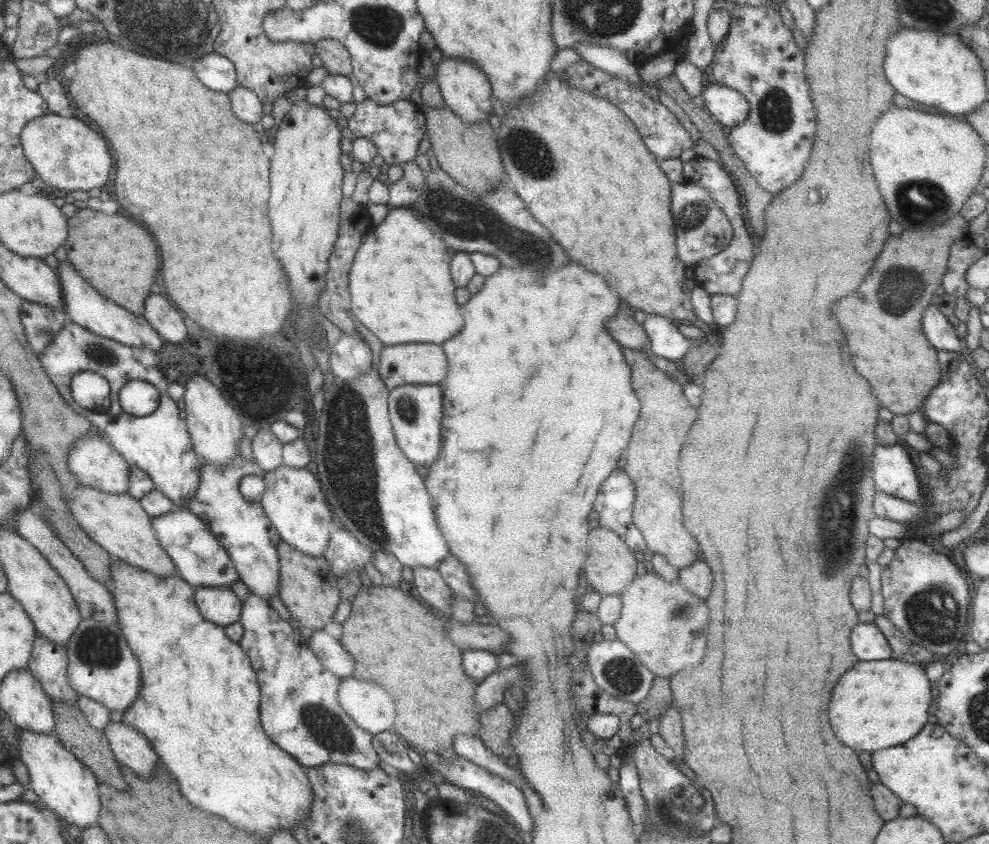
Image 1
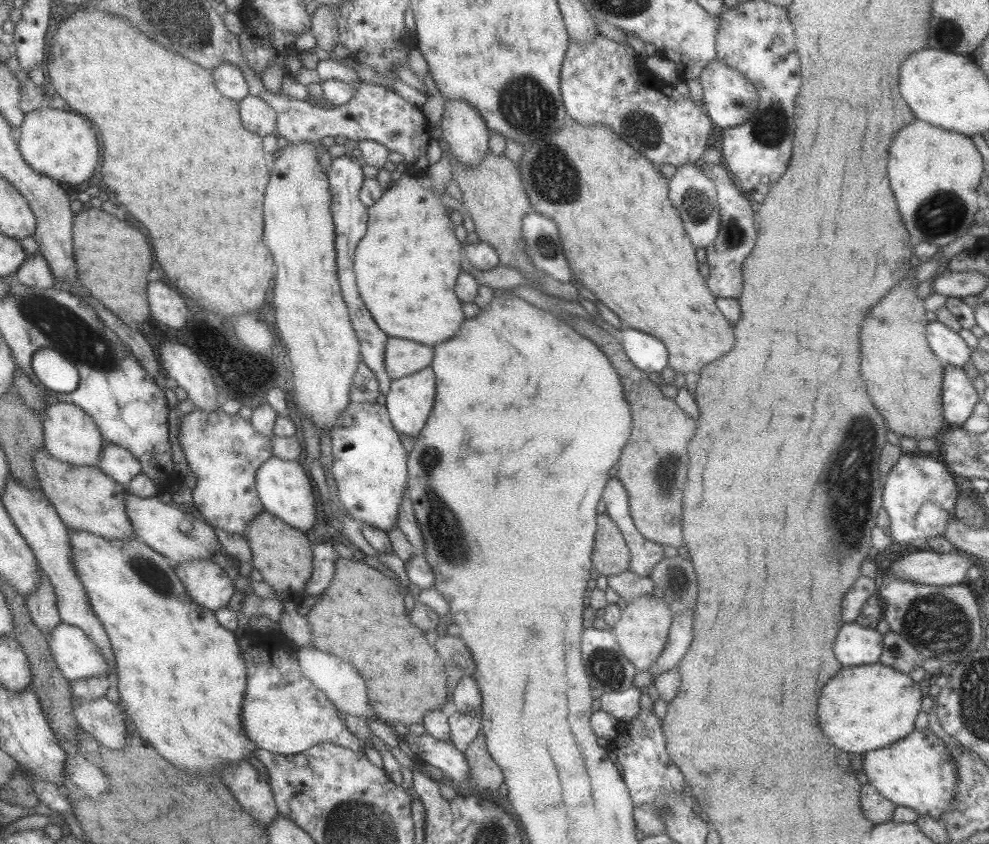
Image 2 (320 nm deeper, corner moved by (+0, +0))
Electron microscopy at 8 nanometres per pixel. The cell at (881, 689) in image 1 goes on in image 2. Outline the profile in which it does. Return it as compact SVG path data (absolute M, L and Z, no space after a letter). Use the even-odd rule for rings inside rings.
M875 661L839 670L821 688L817 700L821 732L833 740L833 746L863 754L901 740L914 730L915 717L921 708L921 690L908 674Z

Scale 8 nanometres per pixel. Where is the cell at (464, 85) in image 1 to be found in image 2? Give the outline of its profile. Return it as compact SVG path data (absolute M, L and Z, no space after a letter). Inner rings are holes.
M445 100L438 123L438 136L448 144L450 153L460 165L477 166L487 154L488 133L486 124L475 108L462 100Z

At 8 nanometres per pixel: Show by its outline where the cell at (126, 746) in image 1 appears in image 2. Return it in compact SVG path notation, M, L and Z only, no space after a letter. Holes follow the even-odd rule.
M71 695L72 713L85 733L97 743L111 750L119 750L127 744L125 717L119 703L106 697L93 700L79 700Z

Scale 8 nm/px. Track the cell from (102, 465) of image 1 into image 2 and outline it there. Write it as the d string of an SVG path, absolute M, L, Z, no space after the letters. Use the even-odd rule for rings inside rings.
M57 401L49 403L42 412L42 435L44 449L52 457L67 464L77 466L94 466L98 468L98 460L104 438L93 419L76 404Z

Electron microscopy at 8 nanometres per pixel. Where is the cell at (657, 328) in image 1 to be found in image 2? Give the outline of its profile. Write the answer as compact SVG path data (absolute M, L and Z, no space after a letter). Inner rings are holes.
M623 326L620 329L623 352L627 358L645 374L659 372L665 368L668 352L665 345L654 336Z

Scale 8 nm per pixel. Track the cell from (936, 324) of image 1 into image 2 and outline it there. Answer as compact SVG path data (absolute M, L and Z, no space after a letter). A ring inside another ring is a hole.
M928 322L925 330L926 341L932 353L944 365L963 366L969 359L972 349L965 345L957 332L949 330L941 322Z

